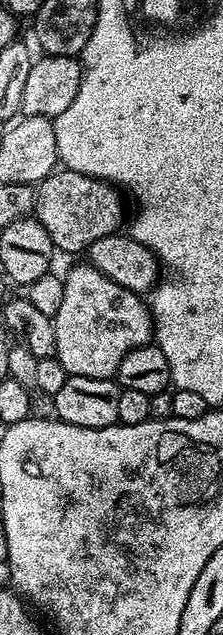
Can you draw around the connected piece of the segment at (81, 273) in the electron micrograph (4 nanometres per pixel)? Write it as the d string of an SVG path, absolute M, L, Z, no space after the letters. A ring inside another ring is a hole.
M83 265L65 272L64 299L52 316L55 349L53 357L63 366L67 376L110 379L128 352L145 347L152 339L150 309L137 294L120 285L94 267Z

